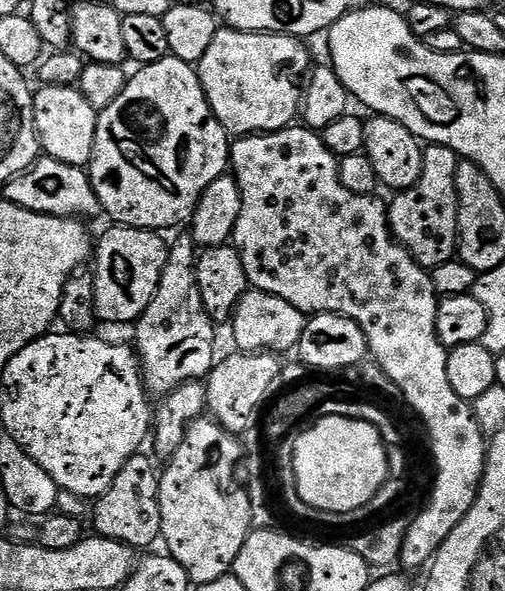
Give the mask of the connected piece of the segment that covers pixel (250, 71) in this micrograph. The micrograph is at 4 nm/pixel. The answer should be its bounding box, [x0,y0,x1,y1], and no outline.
[199,28,310,137]

